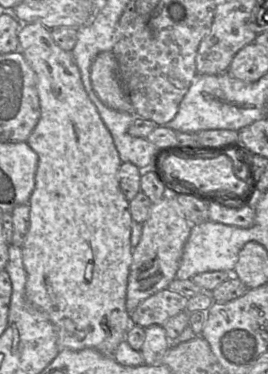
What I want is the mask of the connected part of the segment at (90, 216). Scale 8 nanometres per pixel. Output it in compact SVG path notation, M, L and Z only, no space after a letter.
M39 23L22 25L18 32L18 41L19 51L21 51L25 60L35 73L36 88L41 111L39 121L26 141L30 148L38 155L35 188L28 202L30 207L29 229L22 246L23 265L27 273L27 282L25 285L26 298L31 306L45 313L54 325L57 331L57 345L60 351L63 349L79 351L86 348L92 348L103 355L113 356L115 349L123 340L125 340L126 333L131 326L130 315L126 310L126 294L128 276L132 263L133 248L131 246L130 237L133 220L130 213L129 201L122 193L118 181L118 170L122 162L111 133L101 119L96 106L90 100L84 89L80 70L74 62L72 53L61 49L54 42L51 30Z

